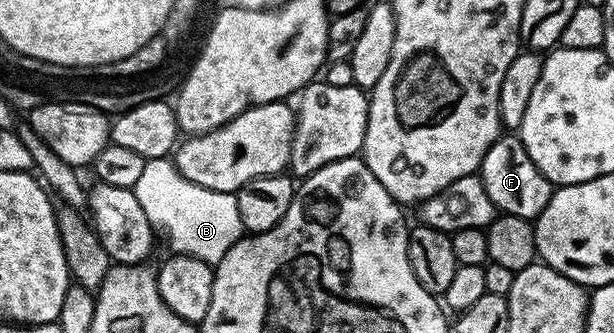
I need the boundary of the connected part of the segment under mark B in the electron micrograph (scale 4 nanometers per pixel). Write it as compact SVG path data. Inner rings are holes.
M170 157L146 160L133 191L144 215L148 215L148 223L161 240L166 240L171 254L190 255L215 266L244 235L237 196L208 191L208 187L184 179Z

